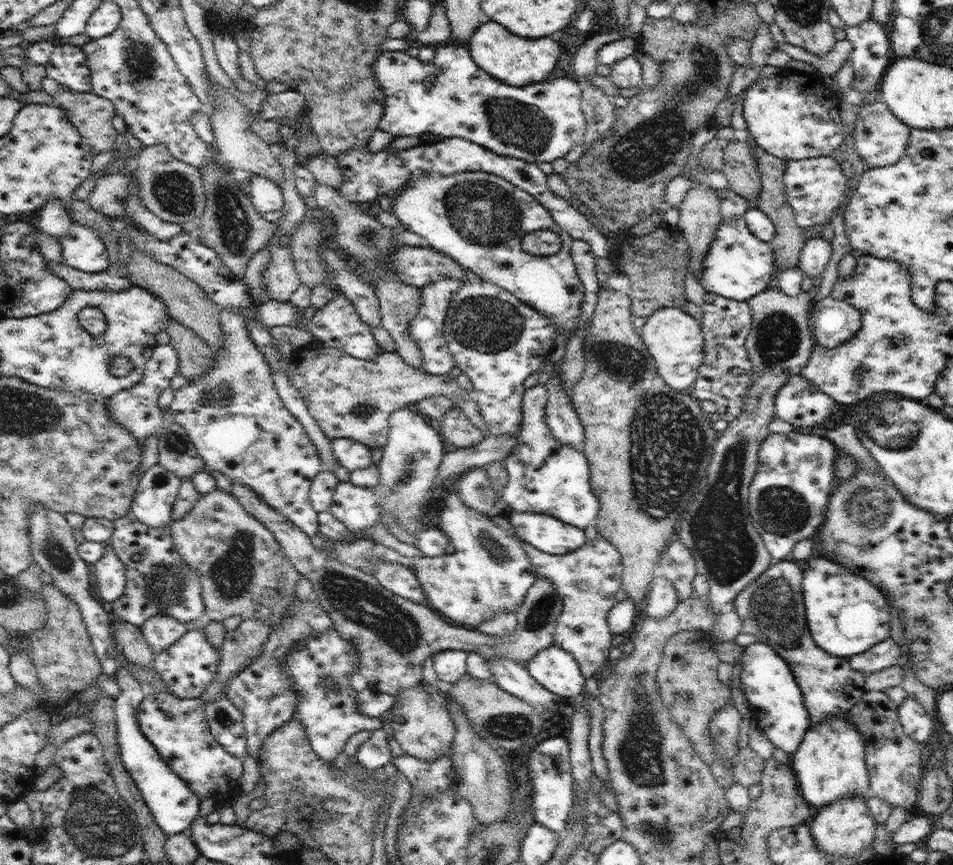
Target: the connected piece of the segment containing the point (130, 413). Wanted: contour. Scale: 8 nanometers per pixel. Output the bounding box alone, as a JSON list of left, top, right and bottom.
[106,344,179,444]

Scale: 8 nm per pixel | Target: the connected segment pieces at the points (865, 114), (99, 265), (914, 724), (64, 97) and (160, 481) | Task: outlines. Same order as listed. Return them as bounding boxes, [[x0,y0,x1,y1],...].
[[854,101,911,169],[59,221,110,273],[899,695,935,745],[42,76,116,155],[129,464,182,528]]

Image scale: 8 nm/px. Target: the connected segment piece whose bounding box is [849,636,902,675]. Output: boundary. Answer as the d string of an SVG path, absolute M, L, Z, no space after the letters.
M890 636L872 646L870 650L856 654L856 656L850 656L849 661L852 670L869 675L892 665L901 665L902 657L900 654L902 654L900 645Z

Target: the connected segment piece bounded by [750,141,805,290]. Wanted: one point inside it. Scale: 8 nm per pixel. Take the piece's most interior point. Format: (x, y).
(788, 242)

